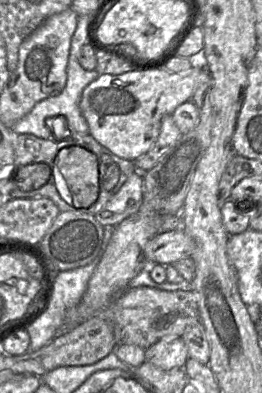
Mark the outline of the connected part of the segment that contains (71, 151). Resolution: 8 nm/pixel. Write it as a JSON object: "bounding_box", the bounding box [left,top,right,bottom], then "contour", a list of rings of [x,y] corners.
{"bounding_box":[55,146,99,208],"contour":[[[81,146],[61,149],[55,164],[72,197],[71,206],[89,208],[99,195],[99,163],[94,153]]]}

